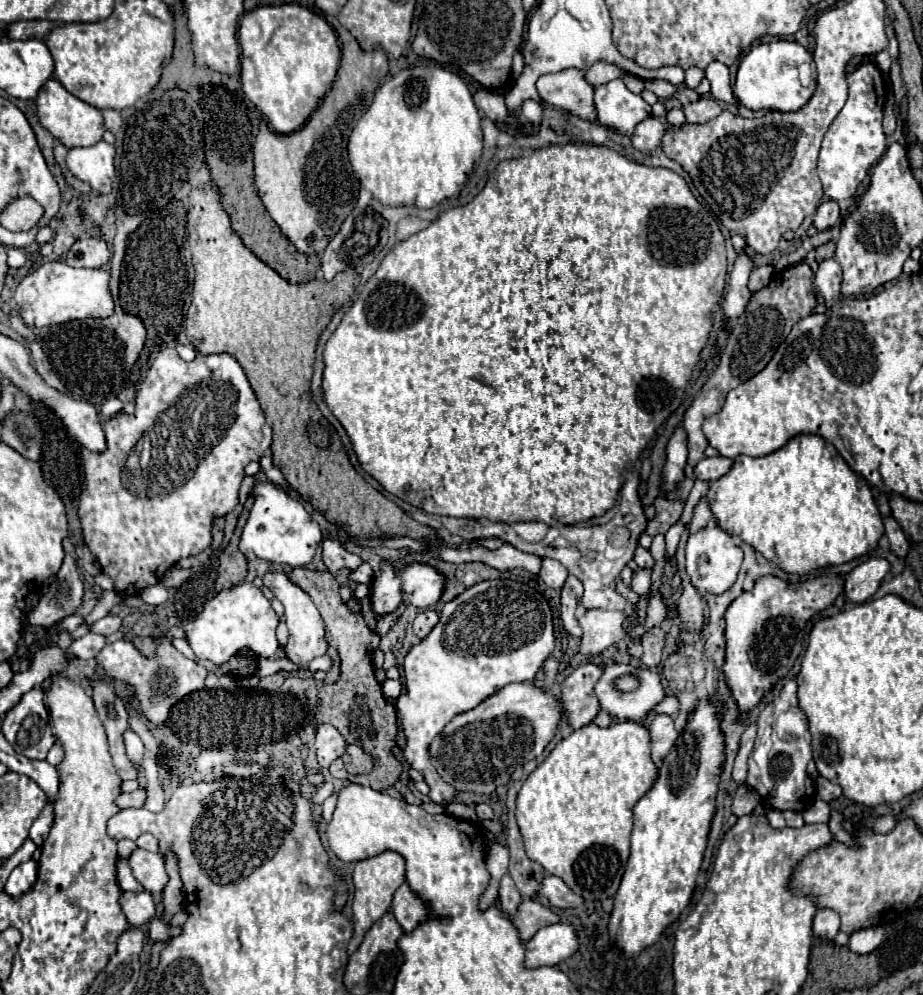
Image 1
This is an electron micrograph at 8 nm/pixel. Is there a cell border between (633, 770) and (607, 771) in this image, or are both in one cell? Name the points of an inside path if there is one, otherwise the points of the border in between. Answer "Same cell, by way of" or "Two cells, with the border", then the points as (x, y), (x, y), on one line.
Same cell, by way of (620, 772)

